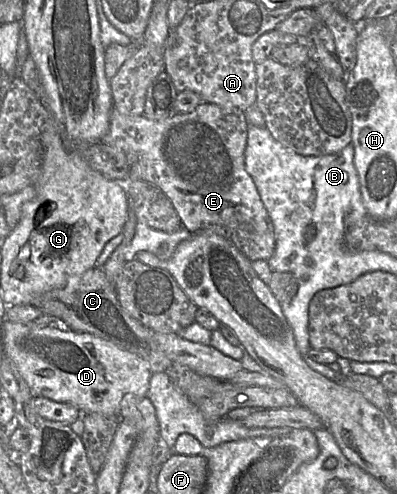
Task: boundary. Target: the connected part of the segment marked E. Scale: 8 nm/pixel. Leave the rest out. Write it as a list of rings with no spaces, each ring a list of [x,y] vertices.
[[[203,102],[191,112],[174,114],[163,120],[124,115],[113,108],[108,133],[100,142],[124,152],[129,168],[132,163],[141,165],[141,180],[156,186],[170,199],[182,225],[191,235],[211,230],[233,243],[251,262],[267,261],[274,254],[276,238],[270,216],[253,179],[245,170],[247,130],[244,111],[232,105]]]

